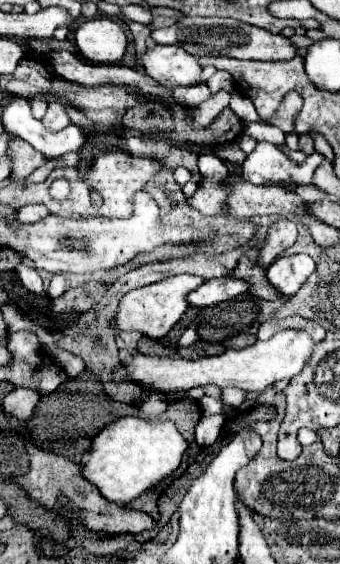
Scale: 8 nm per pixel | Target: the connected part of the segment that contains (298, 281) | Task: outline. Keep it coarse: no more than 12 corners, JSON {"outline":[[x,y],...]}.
{"outline":[[308,254],[276,258],[266,276],[280,294],[302,288],[316,262]]}

